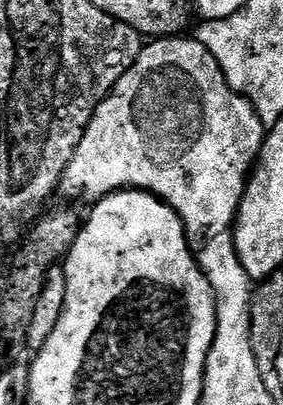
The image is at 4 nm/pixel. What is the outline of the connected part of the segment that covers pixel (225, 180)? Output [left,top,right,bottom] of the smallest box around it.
[58,37,265,248]

